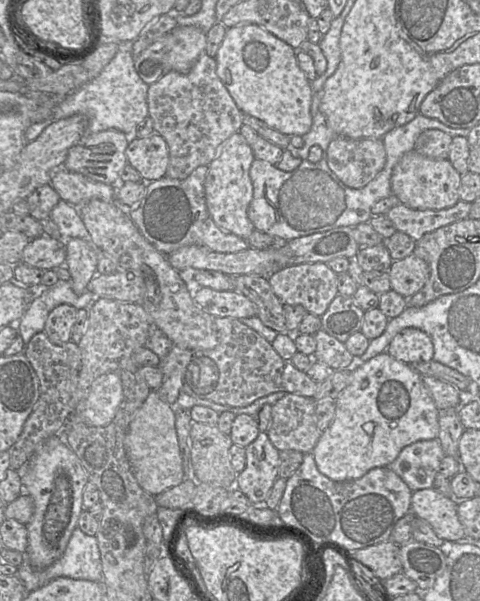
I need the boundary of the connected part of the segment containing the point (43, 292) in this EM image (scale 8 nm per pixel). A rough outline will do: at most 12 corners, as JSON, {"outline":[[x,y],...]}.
{"outline":[[58,280],[35,295],[16,323],[24,349],[44,331],[60,304],[89,310],[94,294],[77,295],[70,281]]}

